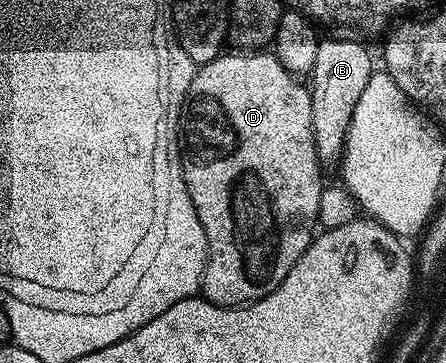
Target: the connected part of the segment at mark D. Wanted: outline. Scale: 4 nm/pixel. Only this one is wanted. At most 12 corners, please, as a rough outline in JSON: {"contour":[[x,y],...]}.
{"contour":[[220,53],[183,104],[202,298],[273,293],[325,180],[308,84]]}

